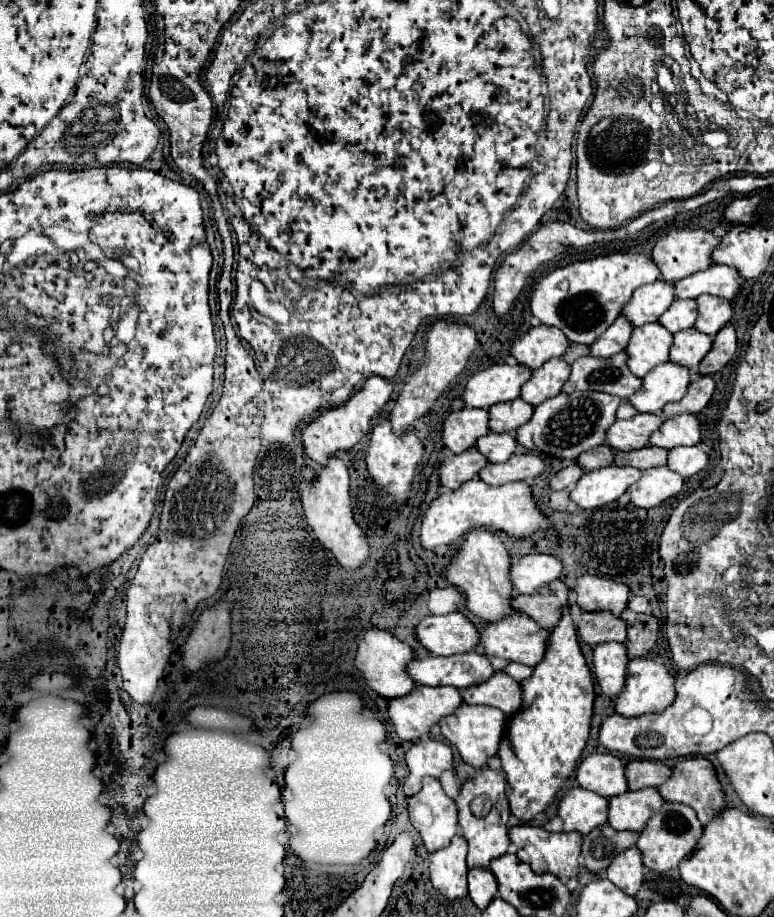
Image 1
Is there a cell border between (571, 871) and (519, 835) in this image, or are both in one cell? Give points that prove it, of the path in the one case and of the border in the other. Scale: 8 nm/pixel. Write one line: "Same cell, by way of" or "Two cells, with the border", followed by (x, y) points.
Same cell, by way of (551, 853), (532, 834)

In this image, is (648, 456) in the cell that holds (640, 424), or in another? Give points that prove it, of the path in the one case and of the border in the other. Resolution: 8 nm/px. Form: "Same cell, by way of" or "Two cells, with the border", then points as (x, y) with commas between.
Two cells, with the border (616, 452), (634, 451), (635, 449), (641, 449), (641, 447), (646, 447), (650, 444)

